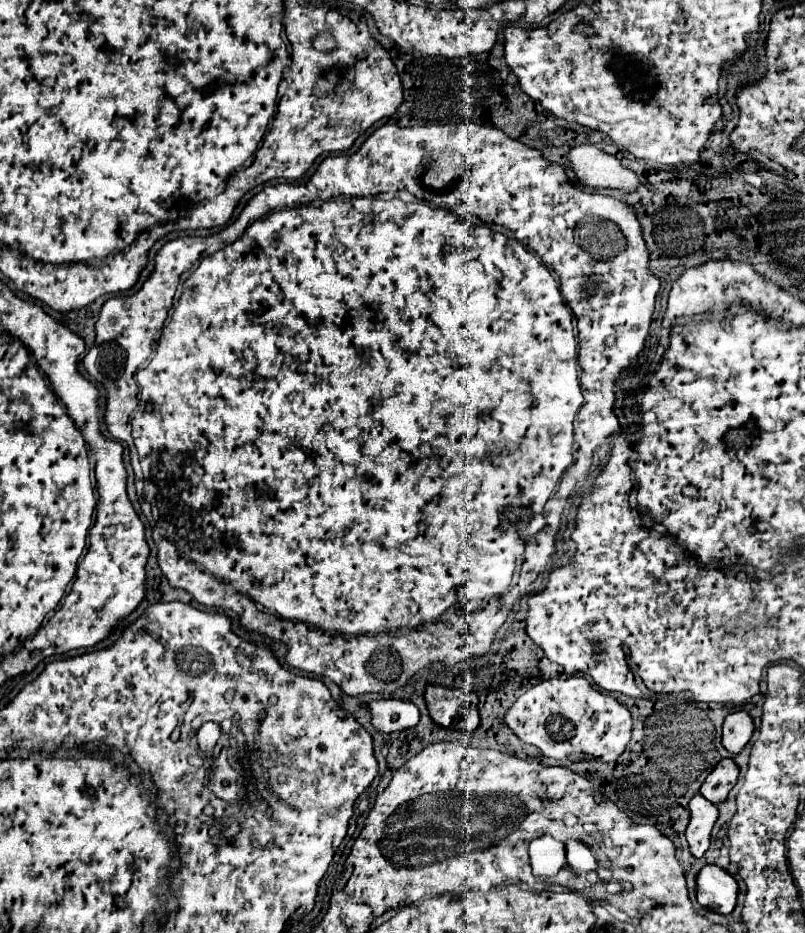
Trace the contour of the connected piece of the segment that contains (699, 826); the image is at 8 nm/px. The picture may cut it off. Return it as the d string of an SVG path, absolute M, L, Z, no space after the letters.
M696 795L690 801L690 825L686 829L686 839L694 857L702 857L710 847L710 831L718 819L718 809L714 803Z

